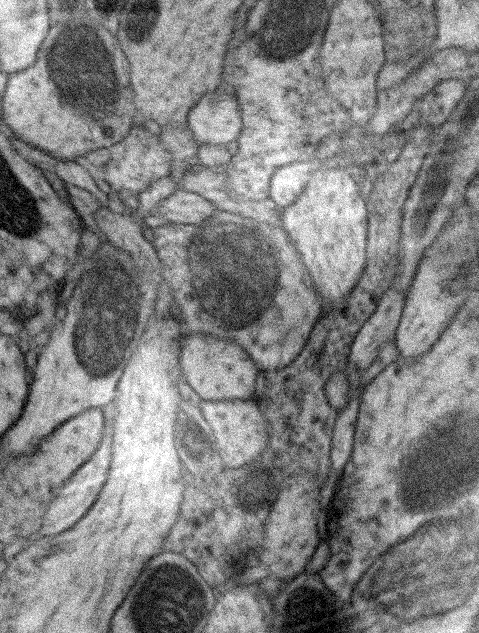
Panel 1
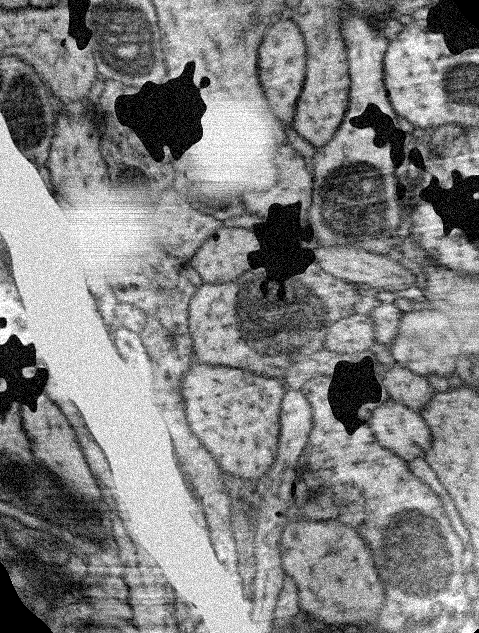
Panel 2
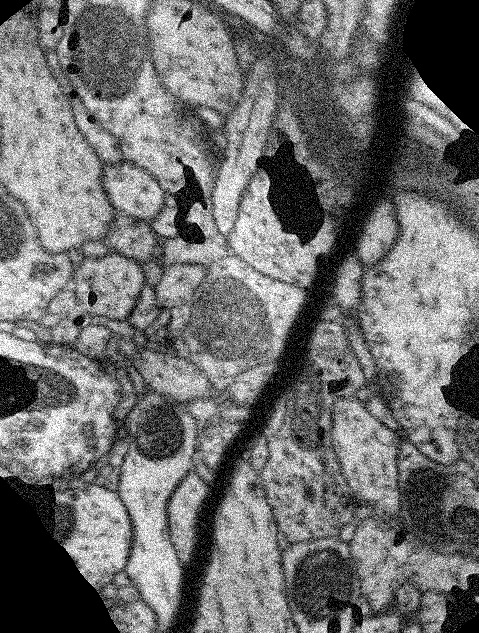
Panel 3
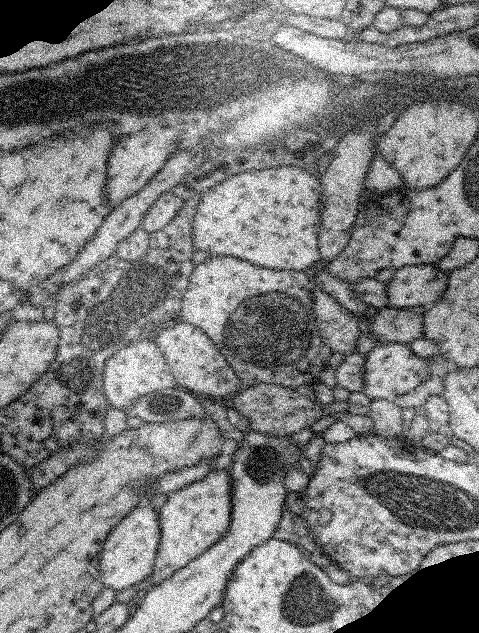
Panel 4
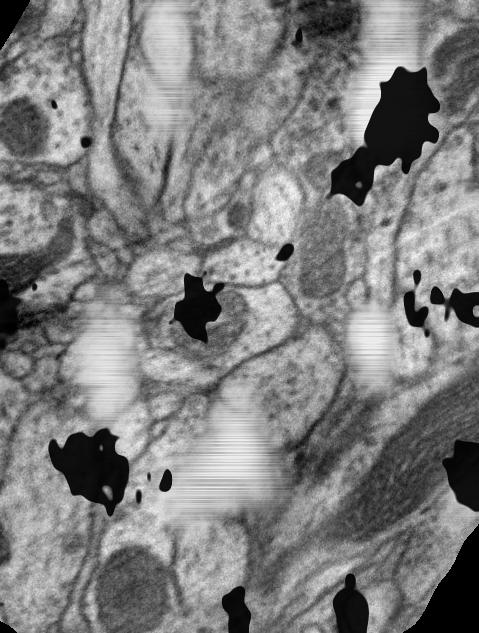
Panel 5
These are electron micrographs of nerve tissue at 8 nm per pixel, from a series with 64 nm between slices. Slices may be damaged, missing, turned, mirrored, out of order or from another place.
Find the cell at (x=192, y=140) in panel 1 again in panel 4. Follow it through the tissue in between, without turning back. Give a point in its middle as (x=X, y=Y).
(x=391, y=324)

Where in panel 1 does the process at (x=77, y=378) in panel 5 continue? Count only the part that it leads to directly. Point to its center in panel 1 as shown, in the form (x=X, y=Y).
(x=140, y=158)

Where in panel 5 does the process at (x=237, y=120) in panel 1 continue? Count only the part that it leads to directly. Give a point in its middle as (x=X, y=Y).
(x=129, y=436)

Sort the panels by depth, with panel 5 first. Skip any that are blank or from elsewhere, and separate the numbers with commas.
5, 4, 3, 2, 1

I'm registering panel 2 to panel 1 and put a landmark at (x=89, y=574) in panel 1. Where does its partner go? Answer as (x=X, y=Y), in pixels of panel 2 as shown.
(x=202, y=29)

